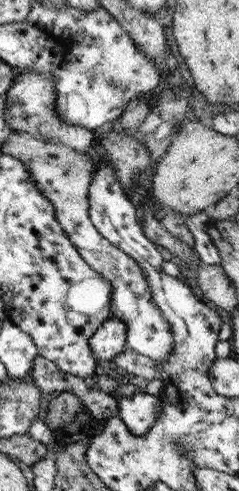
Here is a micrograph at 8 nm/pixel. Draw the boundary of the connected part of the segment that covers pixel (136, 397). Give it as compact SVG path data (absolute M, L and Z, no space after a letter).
M134 392L133 394L123 394L121 397L117 397L117 414L119 418L124 422L124 426L127 430L130 430L131 434L141 434L156 420L155 415L159 413L159 409L162 408L162 400L159 396L145 394L143 392Z

